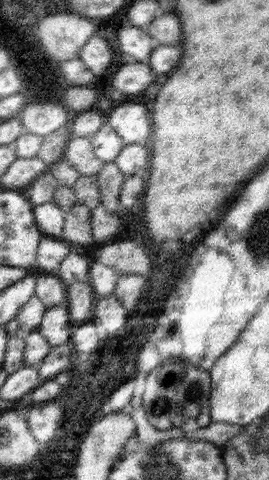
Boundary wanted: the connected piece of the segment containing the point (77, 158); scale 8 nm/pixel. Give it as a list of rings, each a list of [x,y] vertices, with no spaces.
[[[71,136],[65,148],[63,159],[73,165],[81,175],[97,176],[103,162],[95,157],[90,139]]]

